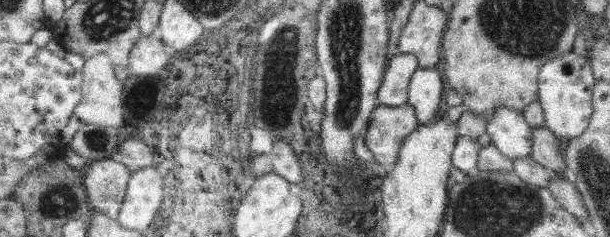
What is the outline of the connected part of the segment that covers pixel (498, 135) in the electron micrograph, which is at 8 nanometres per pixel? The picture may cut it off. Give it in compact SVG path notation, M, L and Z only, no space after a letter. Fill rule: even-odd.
M500 106L486 123L486 132L490 135L491 144L504 154L504 156L512 160L531 154L532 128L526 122L524 115L516 112L516 110Z

